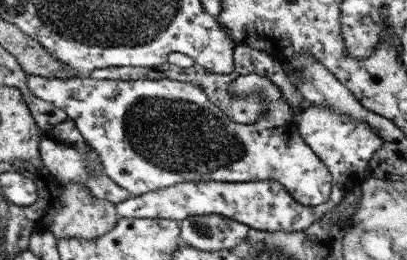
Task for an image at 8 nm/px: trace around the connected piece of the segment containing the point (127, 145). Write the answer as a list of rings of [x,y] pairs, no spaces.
[[[254,73],[244,76],[239,76],[233,82],[228,85],[228,93],[233,98],[236,97],[248,97],[248,95],[258,94],[258,97],[265,105],[265,111],[258,117],[257,121],[252,124],[240,123],[234,121],[228,117],[227,113],[220,109],[204,92],[202,87],[193,85],[188,81],[178,81],[176,79],[158,79],[158,80],[98,80],[89,76],[82,76],[78,78],[70,79],[48,79],[46,77],[37,75],[28,75],[27,83],[29,89],[33,92],[34,96],[41,98],[42,100],[51,102],[54,106],[61,108],[64,112],[74,120],[76,128],[79,128],[80,135],[86,139],[86,143],[90,145],[92,150],[97,152],[101,163],[103,164],[104,172],[108,178],[111,178],[119,187],[125,188],[132,197],[139,197],[149,192],[160,191],[166,187],[174,187],[178,183],[187,182],[210,182],[220,181],[225,183],[243,183],[252,182],[254,180],[278,180],[280,184],[283,184],[286,188],[290,189],[293,200],[303,204],[304,206],[318,206],[322,203],[327,203],[331,196],[331,188],[333,187],[333,176],[330,169],[323,163],[318,153],[314,151],[307,144],[307,140],[303,138],[301,130],[298,128],[299,114],[305,109],[301,108],[299,112],[293,112],[291,110],[291,103],[287,100],[287,97],[283,96],[283,93],[279,91],[279,85],[276,85],[274,81],[266,79],[266,74]]]

